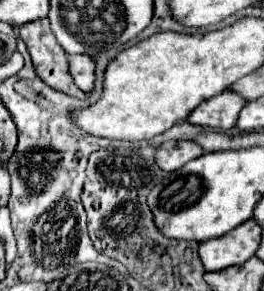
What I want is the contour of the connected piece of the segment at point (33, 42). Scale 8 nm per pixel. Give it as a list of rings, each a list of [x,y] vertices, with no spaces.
[[[36,20],[36,22],[26,22],[24,26],[16,26],[20,38],[26,42],[28,52],[32,56],[34,68],[44,82],[60,92],[66,92],[76,98],[86,98],[86,94],[72,82],[72,76],[68,72],[68,62],[66,62],[66,52],[60,50],[60,44],[56,42],[50,22]]]

